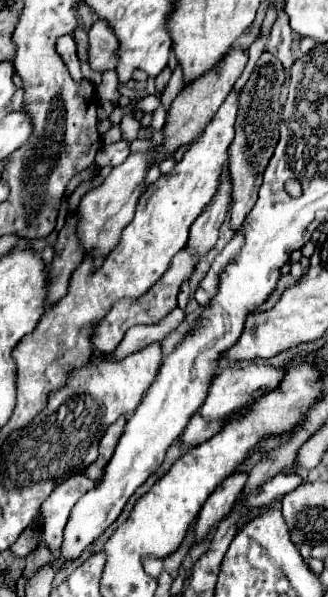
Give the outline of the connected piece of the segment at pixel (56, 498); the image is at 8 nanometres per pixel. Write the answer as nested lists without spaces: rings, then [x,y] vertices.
[[[72,475],[62,481],[42,503],[42,541],[50,547],[54,559],[58,557],[58,547],[62,543],[62,531],[70,517],[70,509],[86,491],[90,491],[90,487],[94,487],[94,481],[84,475]]]

